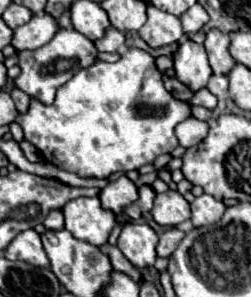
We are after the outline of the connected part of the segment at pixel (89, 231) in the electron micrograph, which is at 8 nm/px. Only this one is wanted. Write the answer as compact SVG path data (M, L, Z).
M76 198L70 200L64 208L64 218L66 218L66 230L70 230L78 240L84 240L88 244L100 246L108 240L116 216L100 206L100 198Z

